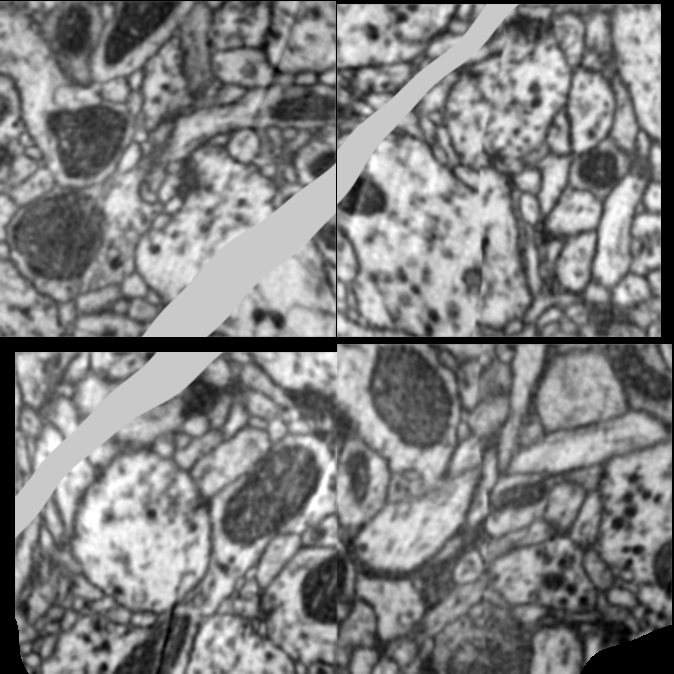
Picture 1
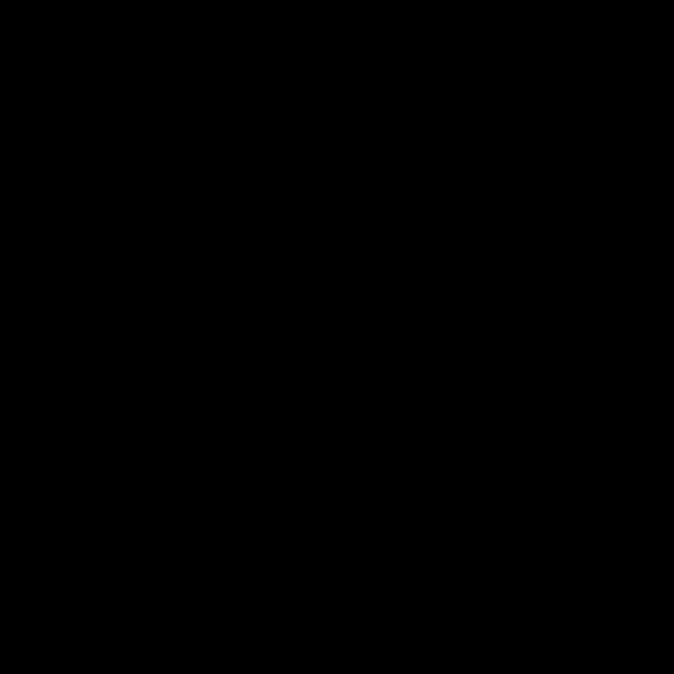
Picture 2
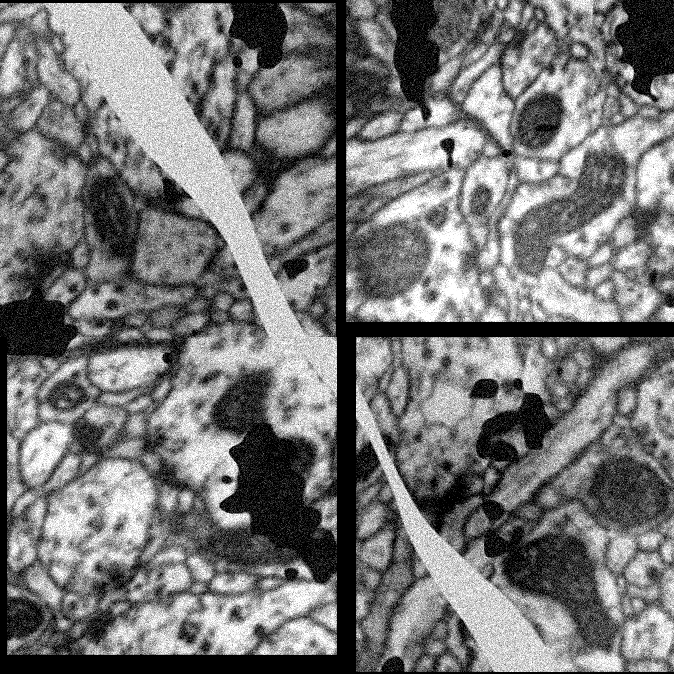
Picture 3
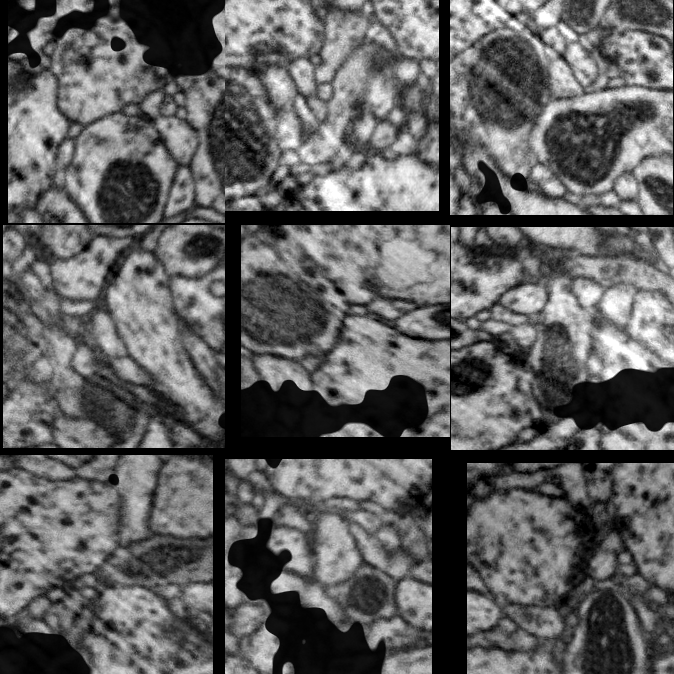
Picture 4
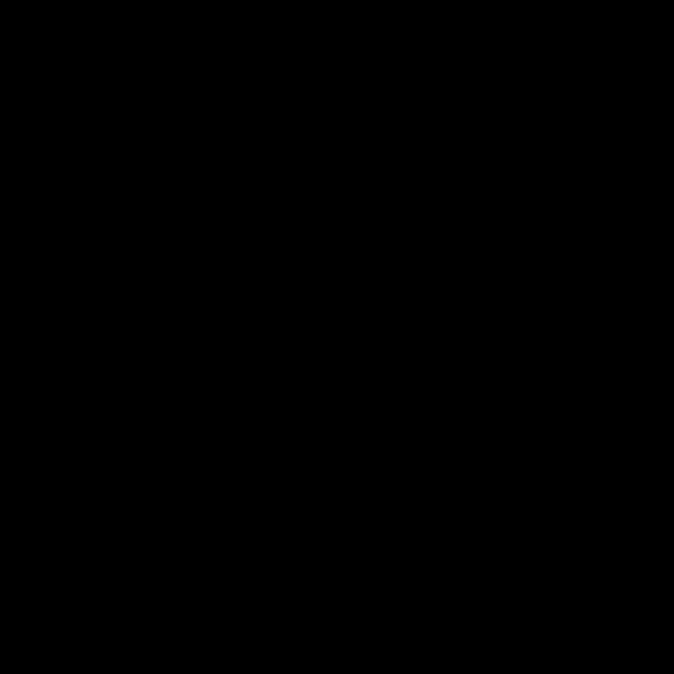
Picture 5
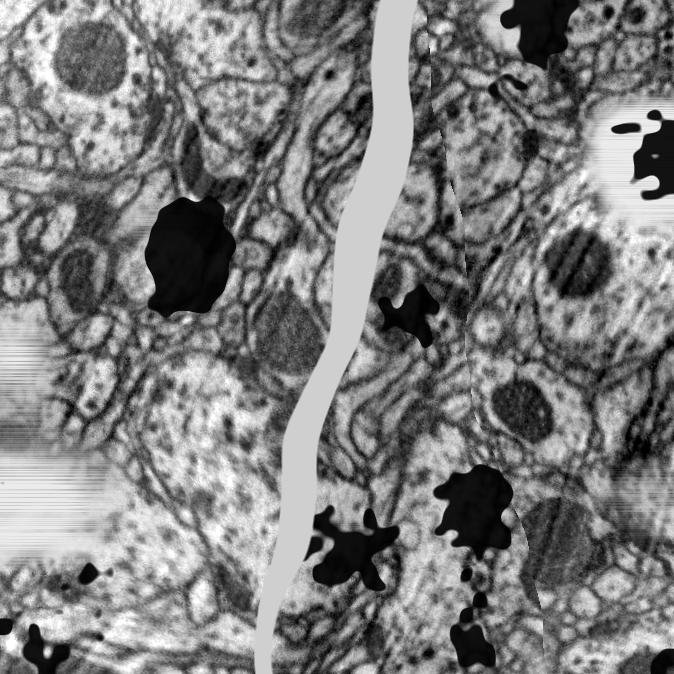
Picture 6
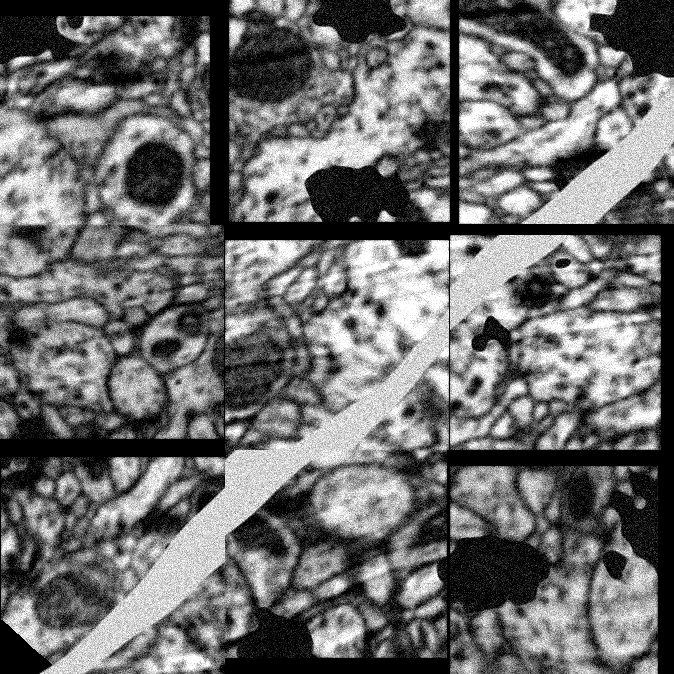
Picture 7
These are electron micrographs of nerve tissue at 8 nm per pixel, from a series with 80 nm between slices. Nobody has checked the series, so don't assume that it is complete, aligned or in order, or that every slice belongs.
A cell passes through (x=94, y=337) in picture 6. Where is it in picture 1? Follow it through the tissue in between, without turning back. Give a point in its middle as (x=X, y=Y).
(x=612, y=255)

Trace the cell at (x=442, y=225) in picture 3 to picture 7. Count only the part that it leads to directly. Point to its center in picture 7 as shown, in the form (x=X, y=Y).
(x=296, y=189)

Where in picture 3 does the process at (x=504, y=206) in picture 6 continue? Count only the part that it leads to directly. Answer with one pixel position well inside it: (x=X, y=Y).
(x=573, y=164)

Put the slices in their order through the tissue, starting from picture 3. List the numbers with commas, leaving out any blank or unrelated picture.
3, 4, 1, 7, 6

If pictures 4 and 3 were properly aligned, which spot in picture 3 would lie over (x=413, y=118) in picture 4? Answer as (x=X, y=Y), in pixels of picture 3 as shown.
(x=583, y=401)

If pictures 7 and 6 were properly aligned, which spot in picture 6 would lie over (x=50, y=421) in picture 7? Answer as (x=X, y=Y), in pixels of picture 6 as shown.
(x=464, y=65)

